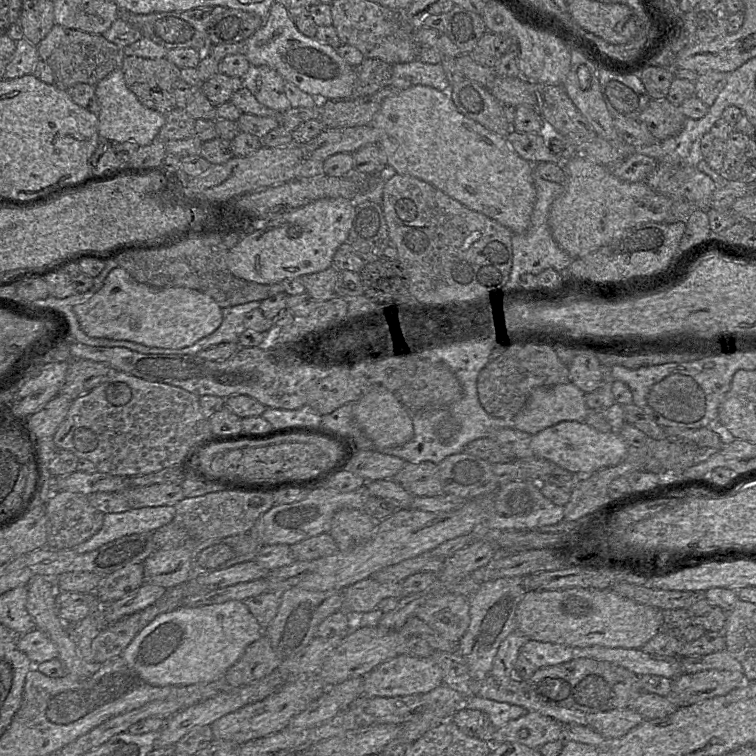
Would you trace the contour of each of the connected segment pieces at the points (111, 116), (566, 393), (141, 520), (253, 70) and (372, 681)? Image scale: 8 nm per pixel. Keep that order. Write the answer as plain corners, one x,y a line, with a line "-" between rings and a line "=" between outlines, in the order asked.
121,68
115,69
95,85
99,103
98,133
101,139
112,143
135,142
139,146
149,145
164,125
165,114
143,105
127,87
=
572,382
536,387
523,408
513,417
514,428
530,435
562,421
584,422
591,410
584,401
585,392
=
175,506
142,507
121,513
107,513
104,514
101,529
71,549
80,554
91,552
126,535
155,531
171,523
175,515
=
266,66
250,67
241,78
242,87
247,88
264,106
277,112
285,112
291,104
285,94
283,77
274,69
=
401,653
365,674
363,680
364,696
368,697
424,695
443,684
442,670
431,657
418,658

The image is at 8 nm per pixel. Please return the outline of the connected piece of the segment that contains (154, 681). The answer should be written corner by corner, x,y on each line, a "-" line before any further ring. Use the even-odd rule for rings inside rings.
243,601
199,607
181,607
158,615
147,624
124,649
122,658
140,678
152,686
188,686
222,679
246,648
263,635
263,629

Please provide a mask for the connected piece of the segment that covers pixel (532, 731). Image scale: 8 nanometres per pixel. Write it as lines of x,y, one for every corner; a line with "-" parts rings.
528,711
495,731
492,747
501,743
518,743
532,749
562,739
562,724
538,712

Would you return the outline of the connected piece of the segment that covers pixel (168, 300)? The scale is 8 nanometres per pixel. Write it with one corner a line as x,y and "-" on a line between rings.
116,267
89,300
74,307
81,329
90,337
125,340
147,347
184,348
212,334
222,323
222,308
209,295
185,287
155,288
136,281
125,269

